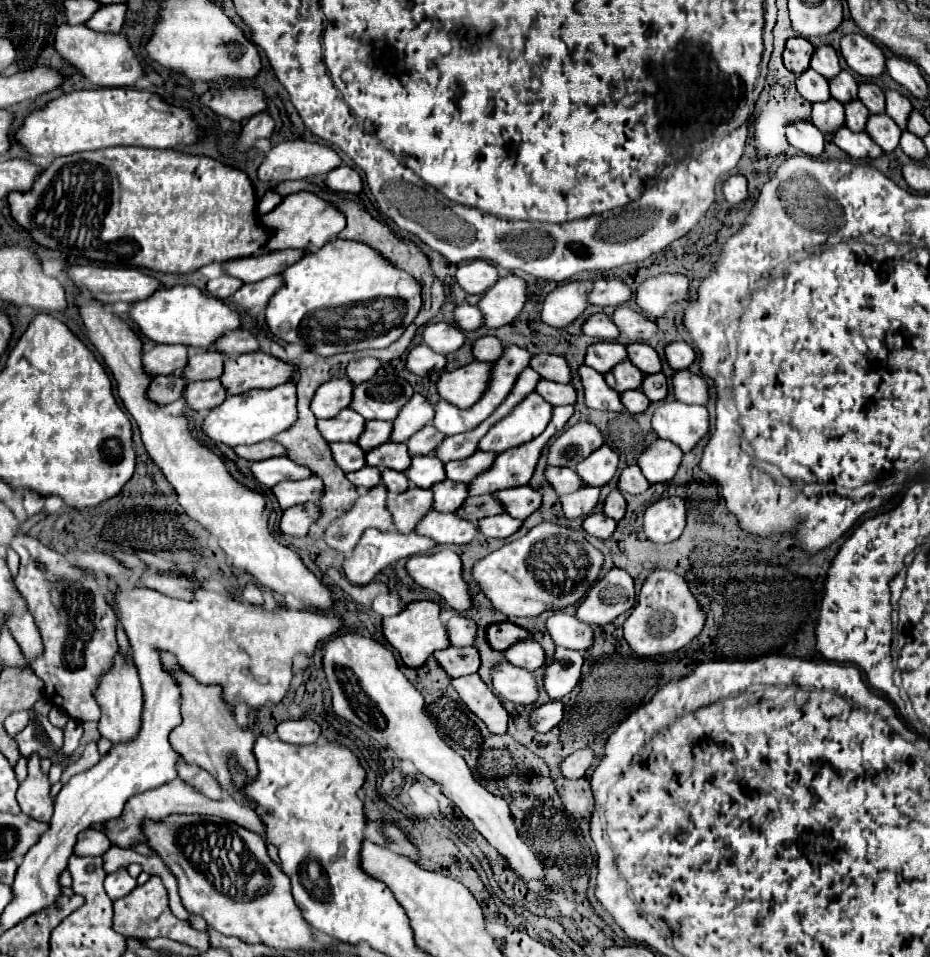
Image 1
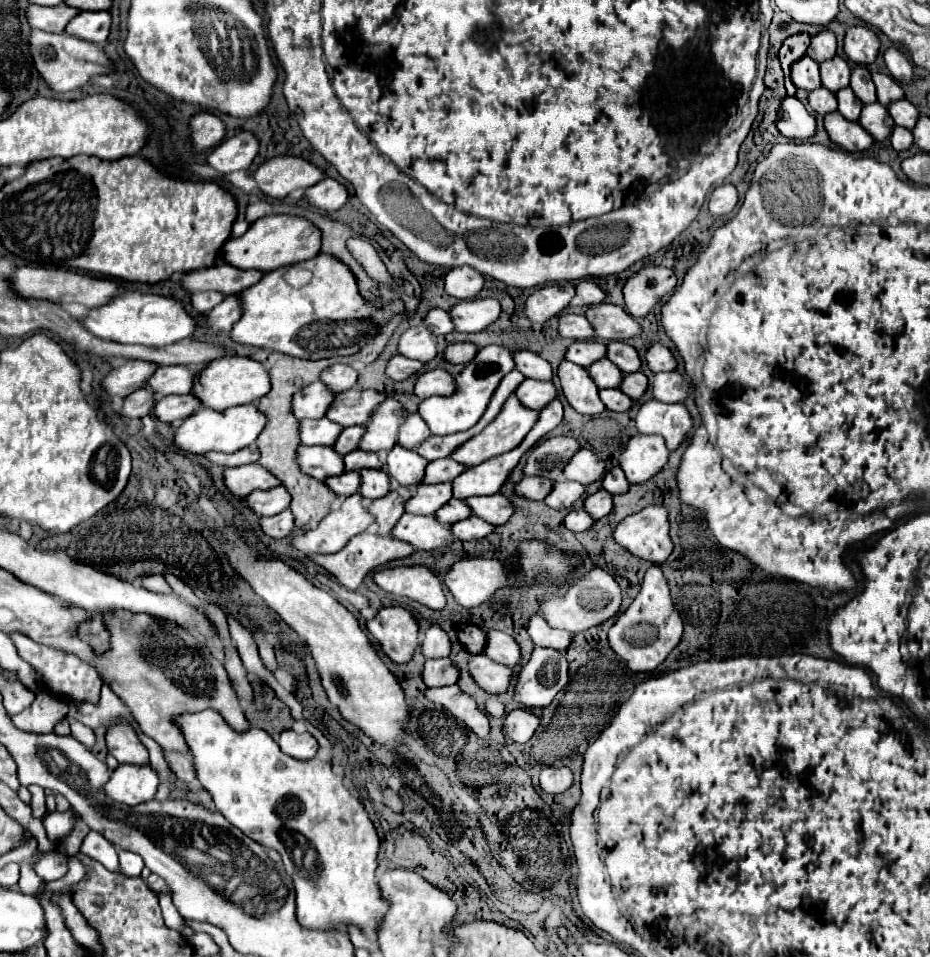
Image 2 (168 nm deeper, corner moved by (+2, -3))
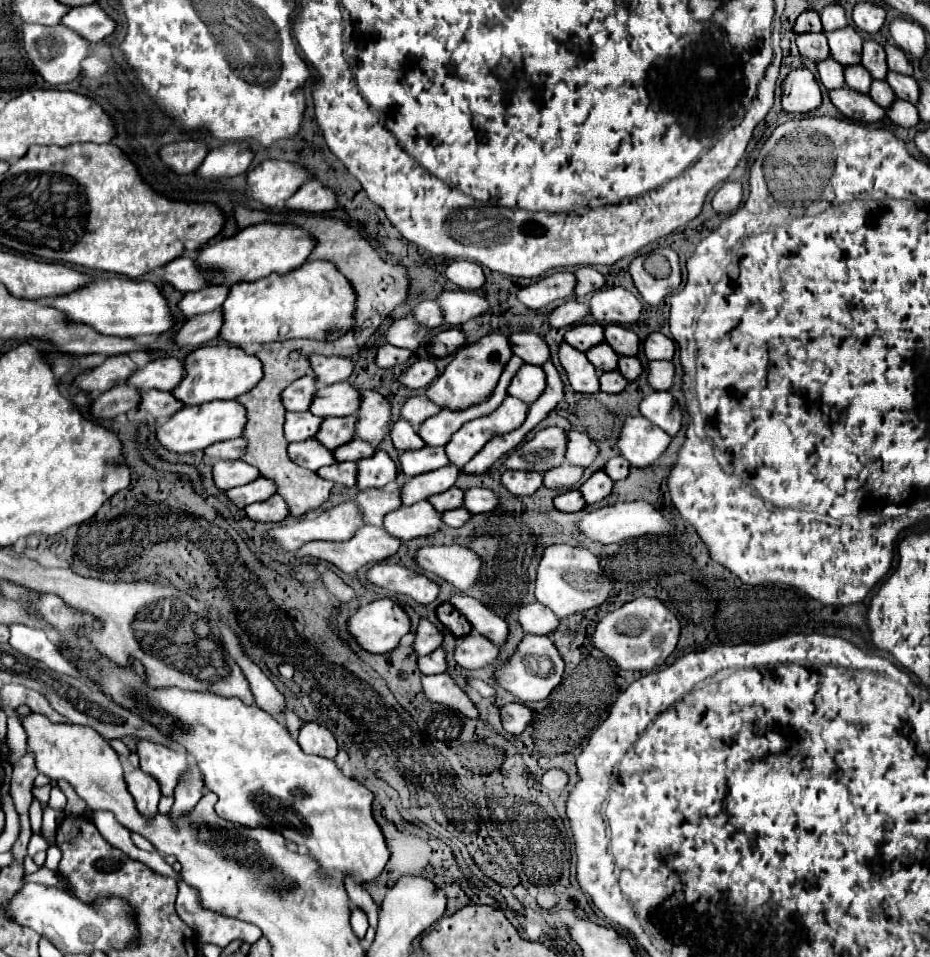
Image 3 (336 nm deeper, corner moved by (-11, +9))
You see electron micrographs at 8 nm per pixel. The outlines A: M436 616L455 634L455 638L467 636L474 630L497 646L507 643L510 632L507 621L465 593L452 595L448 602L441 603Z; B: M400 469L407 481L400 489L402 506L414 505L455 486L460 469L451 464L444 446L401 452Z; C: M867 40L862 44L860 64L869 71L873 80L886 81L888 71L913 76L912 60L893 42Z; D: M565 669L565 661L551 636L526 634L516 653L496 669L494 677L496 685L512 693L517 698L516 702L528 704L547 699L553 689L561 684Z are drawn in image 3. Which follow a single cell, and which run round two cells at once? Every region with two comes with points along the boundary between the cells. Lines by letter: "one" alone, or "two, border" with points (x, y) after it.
A: two, border (448, 602), (459, 611), (473, 629)
B: two, border (452, 464), (416, 474), (408, 480)
C: two, border (884, 43), (883, 48), (888, 70)
D: one

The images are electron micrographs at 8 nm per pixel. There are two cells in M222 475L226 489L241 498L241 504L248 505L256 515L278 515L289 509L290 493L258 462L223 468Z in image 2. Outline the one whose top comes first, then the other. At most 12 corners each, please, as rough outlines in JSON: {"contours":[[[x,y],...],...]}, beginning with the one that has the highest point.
{"contours":[[[258,462],[223,468],[224,485],[236,497],[279,485]],[[281,484],[241,498],[256,515],[289,509],[291,495]]]}

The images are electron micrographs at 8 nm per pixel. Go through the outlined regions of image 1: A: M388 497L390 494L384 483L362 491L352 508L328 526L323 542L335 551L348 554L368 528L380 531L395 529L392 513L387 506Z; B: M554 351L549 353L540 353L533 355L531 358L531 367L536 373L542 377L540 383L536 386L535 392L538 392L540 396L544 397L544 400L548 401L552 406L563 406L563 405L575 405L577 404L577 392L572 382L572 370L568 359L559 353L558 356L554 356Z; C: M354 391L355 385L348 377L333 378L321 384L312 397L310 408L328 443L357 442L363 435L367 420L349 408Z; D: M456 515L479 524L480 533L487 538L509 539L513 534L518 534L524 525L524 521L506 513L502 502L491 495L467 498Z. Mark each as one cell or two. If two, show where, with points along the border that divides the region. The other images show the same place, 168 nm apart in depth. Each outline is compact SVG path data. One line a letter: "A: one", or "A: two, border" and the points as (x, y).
A: one
B: two, border (543, 379), (557, 381), (570, 383)
C: two, border (348, 407), (344, 407), (331, 417), (317, 419)
D: two, border (505, 513), (487, 515), (477, 522)

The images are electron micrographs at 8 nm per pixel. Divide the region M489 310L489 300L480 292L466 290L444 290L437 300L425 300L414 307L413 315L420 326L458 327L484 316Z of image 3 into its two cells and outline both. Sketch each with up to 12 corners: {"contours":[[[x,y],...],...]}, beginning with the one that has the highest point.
{"contours":[[[444,290],[436,301],[447,327],[489,310],[479,291]],[[436,300],[420,302],[412,312],[416,323],[433,329],[445,325]]]}

